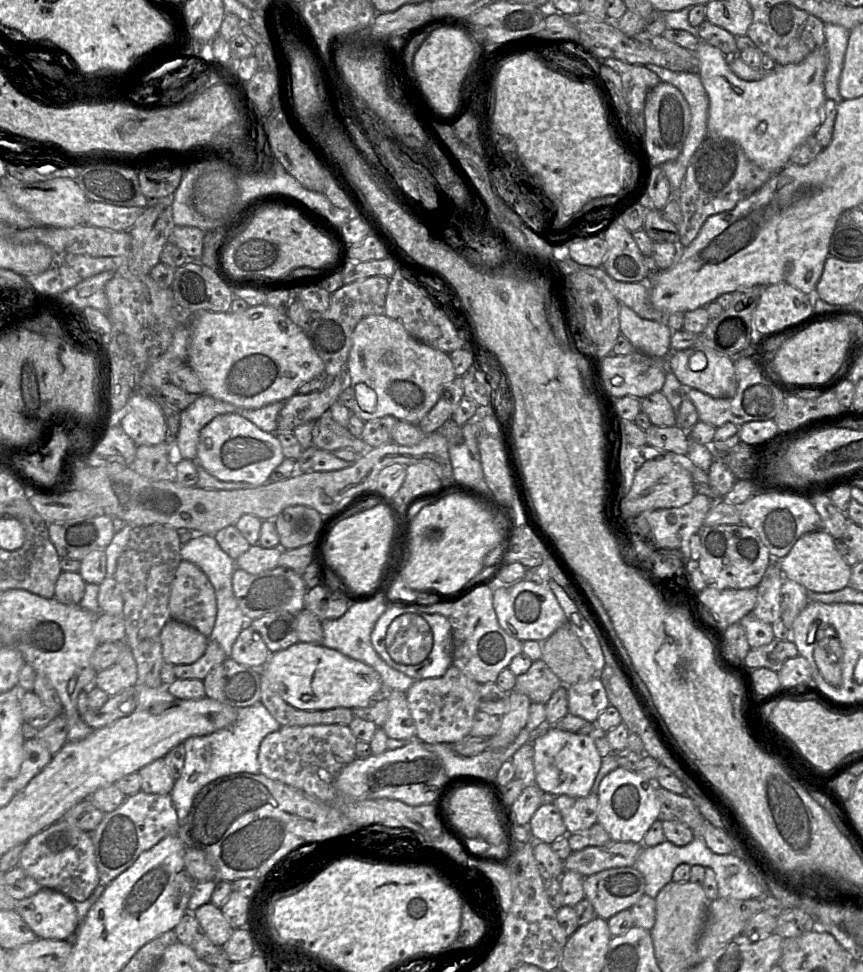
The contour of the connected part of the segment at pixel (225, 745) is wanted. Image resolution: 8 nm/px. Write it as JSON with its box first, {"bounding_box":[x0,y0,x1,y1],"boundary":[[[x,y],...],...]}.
{"bounding_box":[170,702,281,822],"boundary":[[[258,702],[252,706],[238,708],[237,718],[231,725],[204,736],[192,736],[183,742],[185,762],[182,774],[175,780],[170,793],[180,822],[188,816],[193,800],[209,783],[236,773],[260,773],[258,751],[269,733],[279,730],[281,725],[272,717],[266,707]]]}

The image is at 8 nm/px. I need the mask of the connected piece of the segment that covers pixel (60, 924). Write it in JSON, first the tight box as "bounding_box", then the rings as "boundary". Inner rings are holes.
{"bounding_box":[15,888,79,940],"boundary":[[[42,888],[35,895],[17,901],[15,910],[38,938],[68,940],[79,927],[74,902],[51,889]]]}

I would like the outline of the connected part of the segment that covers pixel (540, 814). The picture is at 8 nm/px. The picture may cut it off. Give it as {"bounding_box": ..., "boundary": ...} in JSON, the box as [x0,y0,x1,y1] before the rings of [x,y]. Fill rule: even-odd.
{"bounding_box":[529,804,568,845],"boundary":[[[542,804],[529,822],[533,838],[551,845],[557,839],[568,835],[559,809],[553,804]]]}

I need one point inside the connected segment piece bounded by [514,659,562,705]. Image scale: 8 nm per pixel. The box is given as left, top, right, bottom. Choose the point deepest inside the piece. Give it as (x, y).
(539, 683)

